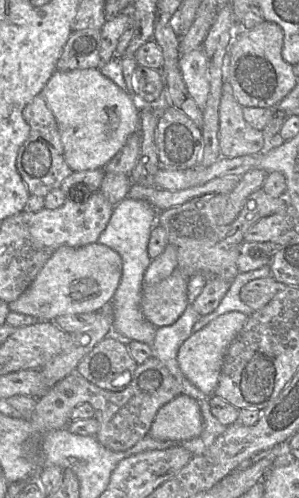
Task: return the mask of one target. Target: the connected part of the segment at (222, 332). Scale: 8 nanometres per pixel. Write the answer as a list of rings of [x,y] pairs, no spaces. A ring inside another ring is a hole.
[[[238,311],[225,313],[191,336],[180,346],[177,361],[185,377],[207,396],[213,395],[221,373],[225,353],[242,330],[248,316]]]

